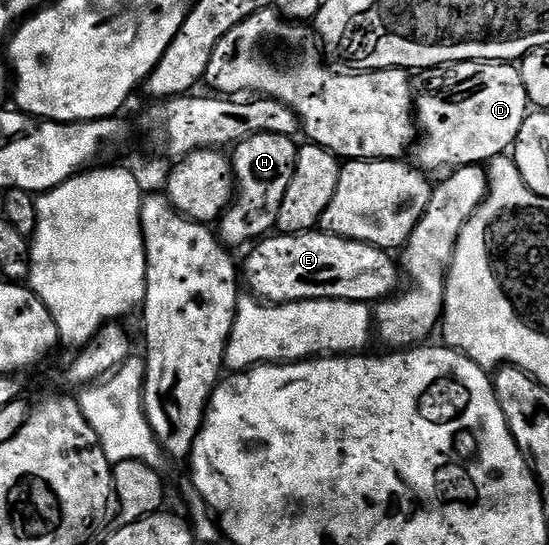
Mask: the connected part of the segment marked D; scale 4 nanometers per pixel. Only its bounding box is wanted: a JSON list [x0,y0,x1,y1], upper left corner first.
[415,61,531,168]

